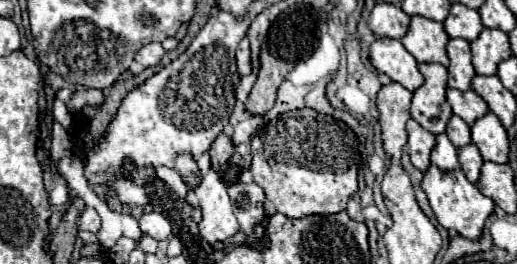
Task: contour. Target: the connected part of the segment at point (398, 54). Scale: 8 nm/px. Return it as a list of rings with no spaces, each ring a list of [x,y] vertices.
[[[388,37],[376,39],[370,47],[370,61],[380,73],[386,73],[392,81],[404,85],[410,91],[424,83],[416,59],[404,49],[402,41]]]

